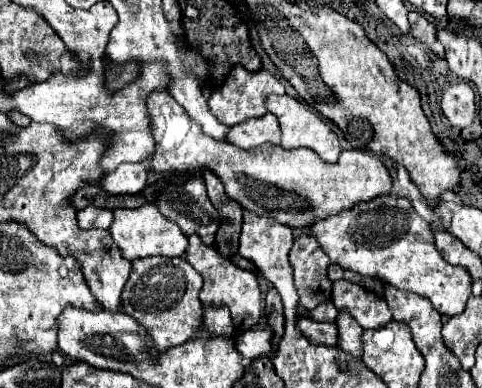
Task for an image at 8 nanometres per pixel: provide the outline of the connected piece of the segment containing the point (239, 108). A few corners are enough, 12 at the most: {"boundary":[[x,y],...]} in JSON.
{"boundary":[[234,66],[208,108],[226,126],[266,114],[284,84],[264,68]]}

